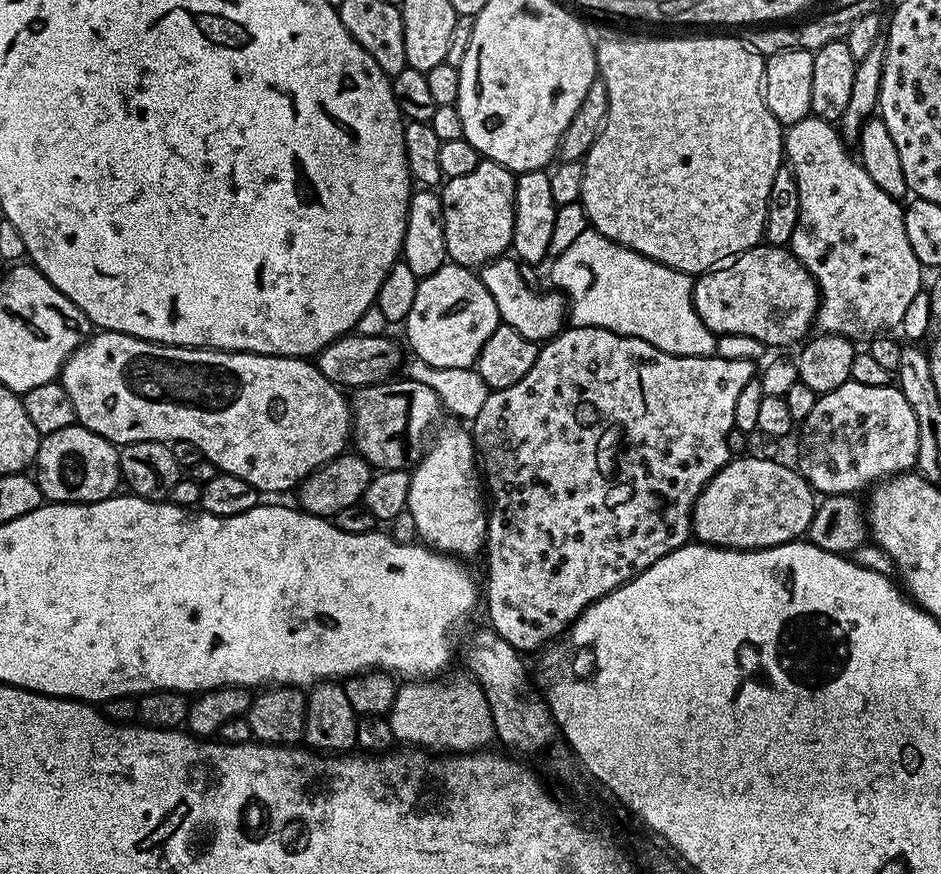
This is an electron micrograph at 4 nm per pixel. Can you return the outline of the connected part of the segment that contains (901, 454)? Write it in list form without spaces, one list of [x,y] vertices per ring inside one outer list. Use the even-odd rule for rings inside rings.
[[[850,379],[838,390],[817,395],[814,410],[799,425],[798,436],[799,432],[798,471],[817,494],[856,494],[867,480],[916,468],[918,422],[914,410],[910,410],[910,402],[902,398],[896,386],[862,386],[862,382]]]

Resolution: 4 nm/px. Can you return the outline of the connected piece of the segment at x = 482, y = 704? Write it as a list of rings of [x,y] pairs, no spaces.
[[[468,678],[448,680],[445,684],[436,683],[440,682],[404,682],[397,687],[392,708],[386,717],[396,741],[433,754],[459,754],[487,749],[491,745],[488,743],[496,740],[496,727],[490,714],[488,699],[480,685]]]

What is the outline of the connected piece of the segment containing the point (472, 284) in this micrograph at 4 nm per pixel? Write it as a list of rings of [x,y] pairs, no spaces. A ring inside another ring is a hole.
[[[446,262],[441,268],[434,270],[434,274],[419,277],[419,282],[418,294],[414,294],[410,314],[402,325],[402,331],[408,335],[408,344],[412,347],[411,355],[435,368],[473,367],[482,346],[486,346],[486,338],[490,338],[490,334],[494,334],[494,330],[498,330],[502,322],[498,306],[494,306],[494,298],[490,298],[490,290],[486,290],[473,269],[451,262]]]

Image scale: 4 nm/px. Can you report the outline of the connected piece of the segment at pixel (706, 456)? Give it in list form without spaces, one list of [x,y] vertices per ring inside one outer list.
[[[565,327],[540,348],[530,374],[514,386],[489,391],[478,418],[470,421],[472,443],[476,445],[482,480],[490,497],[488,508],[488,620],[493,632],[510,642],[521,654],[535,653],[564,635],[573,622],[598,598],[610,594],[618,586],[634,579],[658,558],[670,554],[675,548],[689,543],[692,530],[692,507],[700,491],[733,459],[728,449],[728,433],[736,428],[734,406],[738,394],[757,375],[758,368],[751,360],[731,360],[717,354],[711,356],[675,356],[666,354],[642,338],[620,336],[605,328]]]

